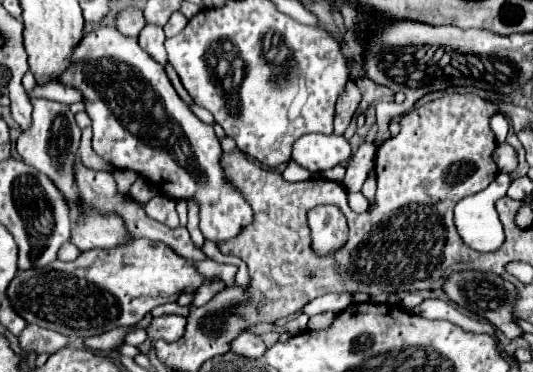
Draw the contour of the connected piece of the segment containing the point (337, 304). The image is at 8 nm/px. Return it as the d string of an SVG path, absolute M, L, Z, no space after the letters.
M324 294L316 300L312 300L310 304L306 304L302 308L302 312L306 312L308 316L332 310L332 312L342 312L352 304L352 296L350 294Z

